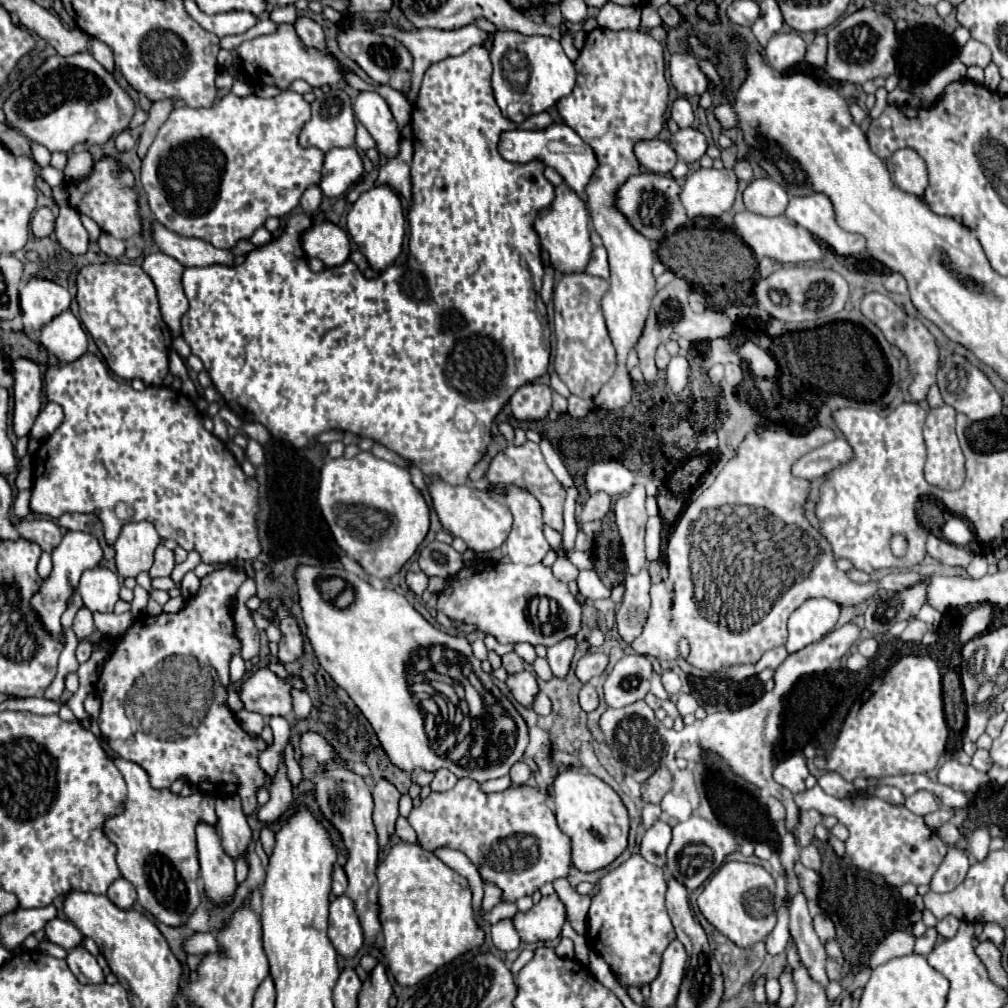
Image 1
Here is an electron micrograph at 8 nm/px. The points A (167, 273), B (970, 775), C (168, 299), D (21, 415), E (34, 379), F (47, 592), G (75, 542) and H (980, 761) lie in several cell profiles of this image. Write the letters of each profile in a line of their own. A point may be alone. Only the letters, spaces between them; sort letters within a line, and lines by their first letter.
A C
B
D E
F G
H

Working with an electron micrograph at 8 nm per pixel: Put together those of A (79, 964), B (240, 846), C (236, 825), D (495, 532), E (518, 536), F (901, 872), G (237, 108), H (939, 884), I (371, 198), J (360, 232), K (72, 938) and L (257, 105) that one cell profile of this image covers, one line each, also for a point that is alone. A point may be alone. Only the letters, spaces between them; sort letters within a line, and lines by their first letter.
A
B C
D
E
F
G L
H
I J
K

